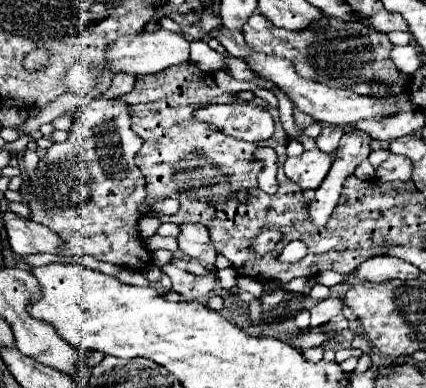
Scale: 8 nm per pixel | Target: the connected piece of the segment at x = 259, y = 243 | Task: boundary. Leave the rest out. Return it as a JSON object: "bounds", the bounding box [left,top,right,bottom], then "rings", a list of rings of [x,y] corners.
{"bounds":[251,229,281,255],"rings":[[[269,229],[269,231],[263,231],[259,237],[255,237],[255,239],[253,239],[251,251],[259,253],[259,255],[263,255],[263,253],[269,253],[271,249],[275,249],[275,245],[279,243],[279,239],[281,239],[281,233],[279,233],[279,231],[273,231],[273,229]]]}

